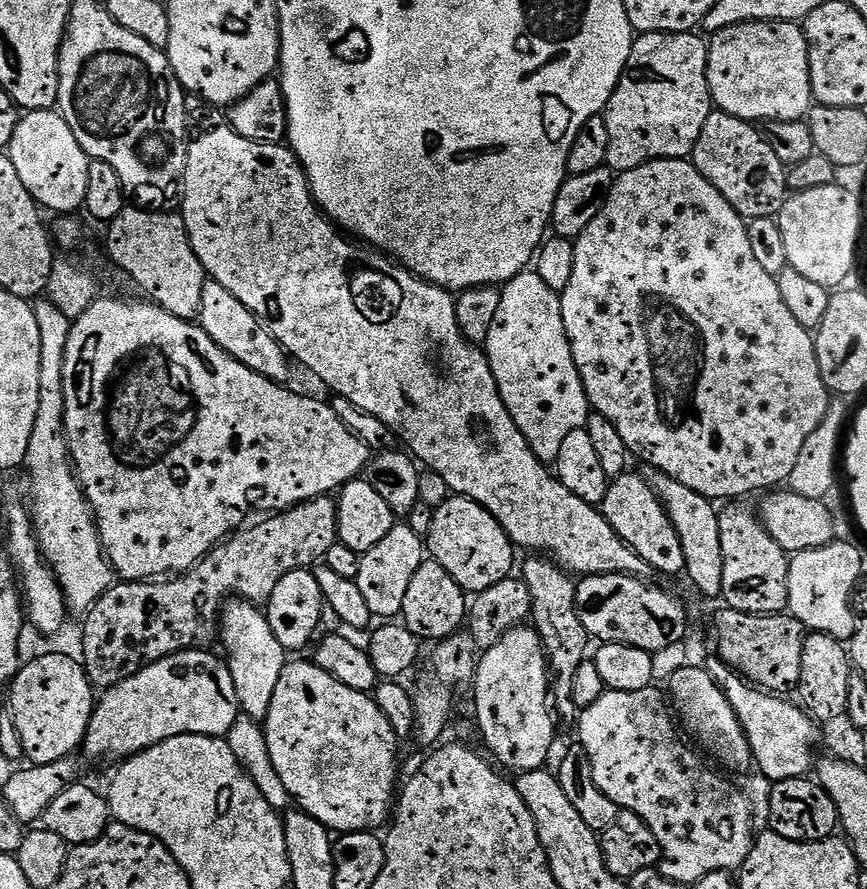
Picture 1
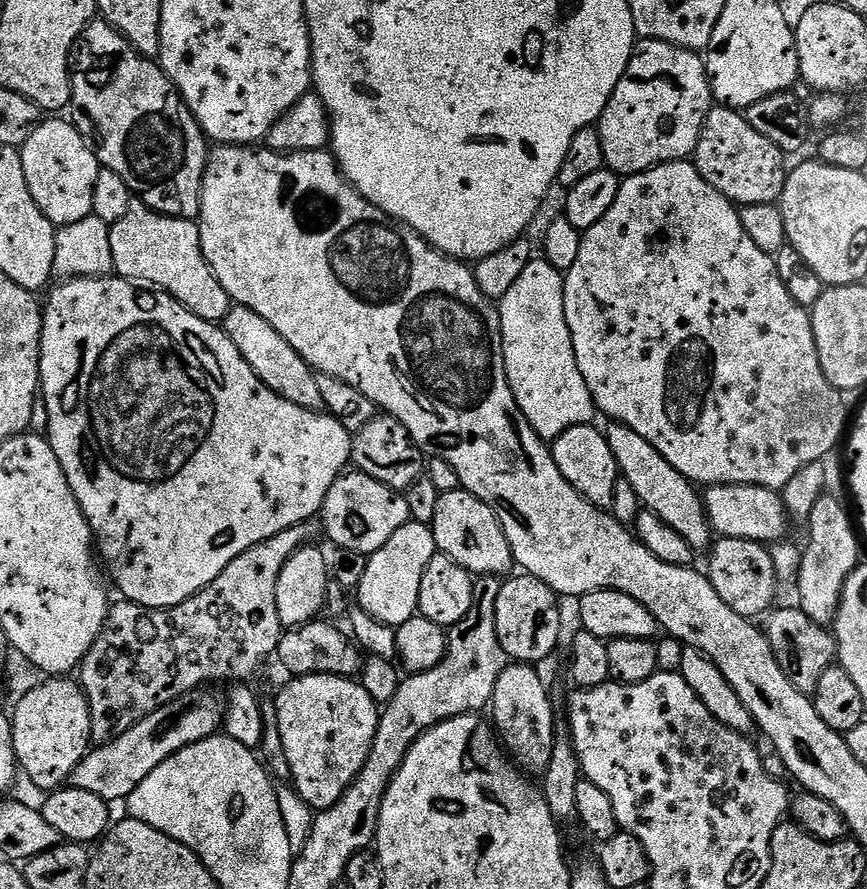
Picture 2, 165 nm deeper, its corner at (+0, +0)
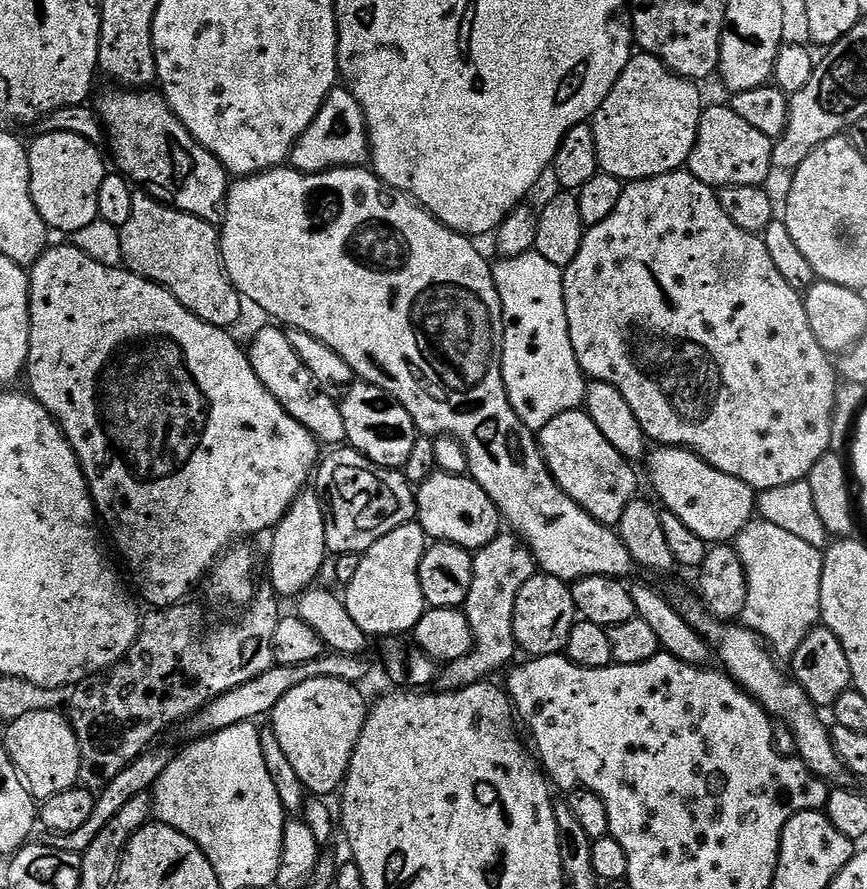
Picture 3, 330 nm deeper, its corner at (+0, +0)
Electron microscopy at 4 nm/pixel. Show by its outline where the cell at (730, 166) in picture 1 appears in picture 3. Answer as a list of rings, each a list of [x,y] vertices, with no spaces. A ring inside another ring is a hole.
[[[731,107],[703,109],[700,127],[696,129],[696,145],[688,156],[687,171],[709,186],[765,183],[772,167],[773,141],[766,134],[754,130],[750,122],[742,122]]]

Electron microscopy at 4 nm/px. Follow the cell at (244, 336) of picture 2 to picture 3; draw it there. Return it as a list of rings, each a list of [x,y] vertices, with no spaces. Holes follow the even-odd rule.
[[[280,326],[272,327],[276,328],[258,329],[256,337],[252,340],[252,345],[247,345],[248,361],[252,363],[254,374],[258,374],[262,386],[266,386],[266,390],[270,390],[270,394],[274,394],[274,398],[278,398],[280,405],[283,406],[298,423],[306,426],[308,433],[321,445],[343,445],[346,441],[346,422],[342,422],[340,406],[334,399],[333,393],[324,391],[320,383],[310,374],[310,370],[306,370],[302,358],[298,358],[298,354],[294,354],[294,346],[290,346],[290,338],[288,337],[287,331]]]

